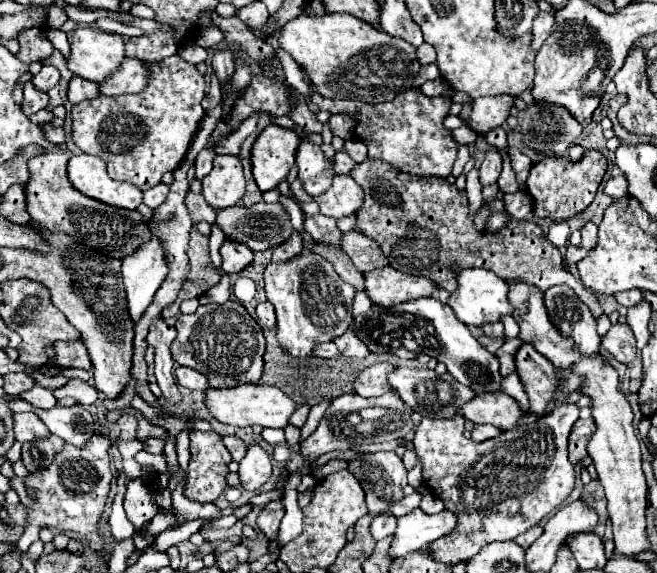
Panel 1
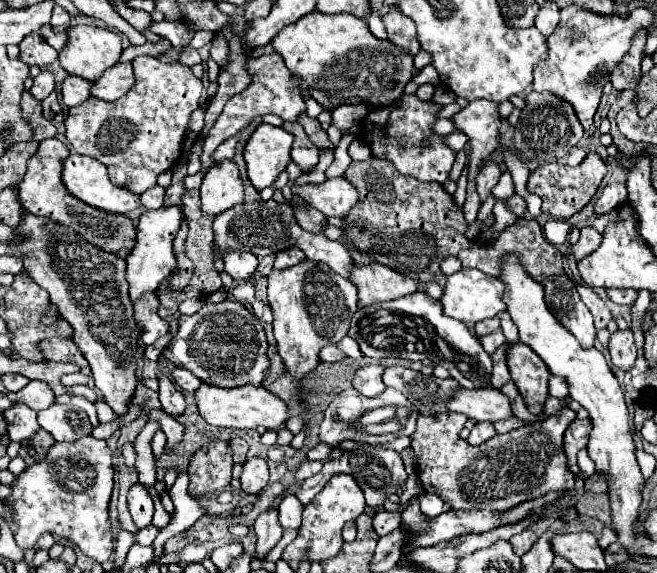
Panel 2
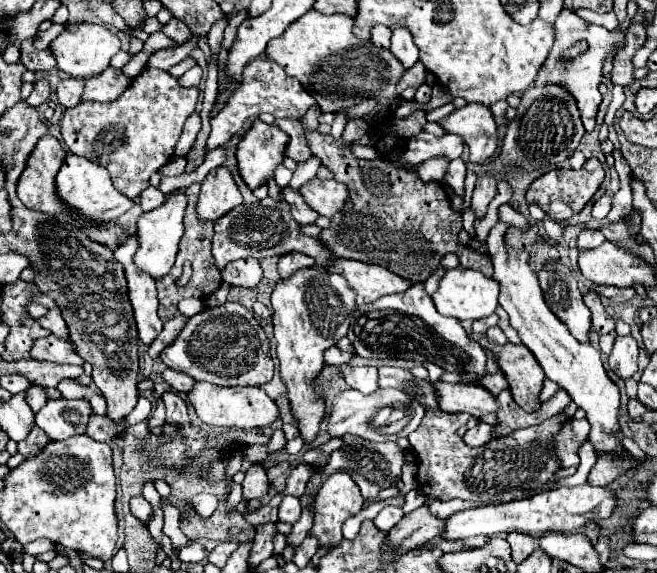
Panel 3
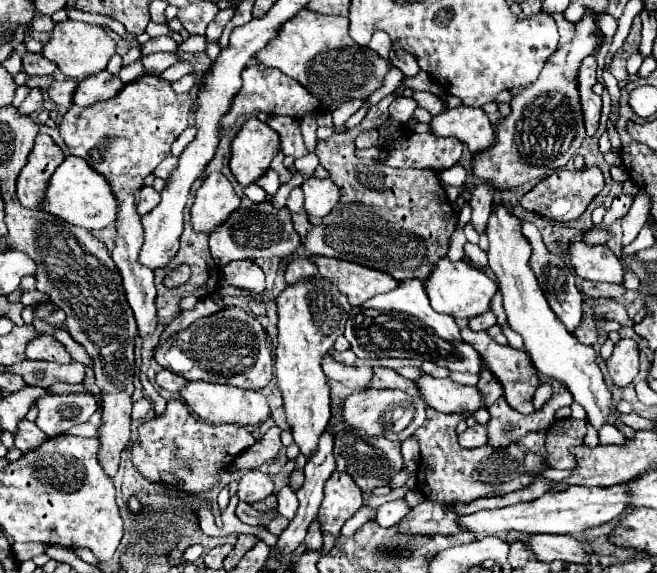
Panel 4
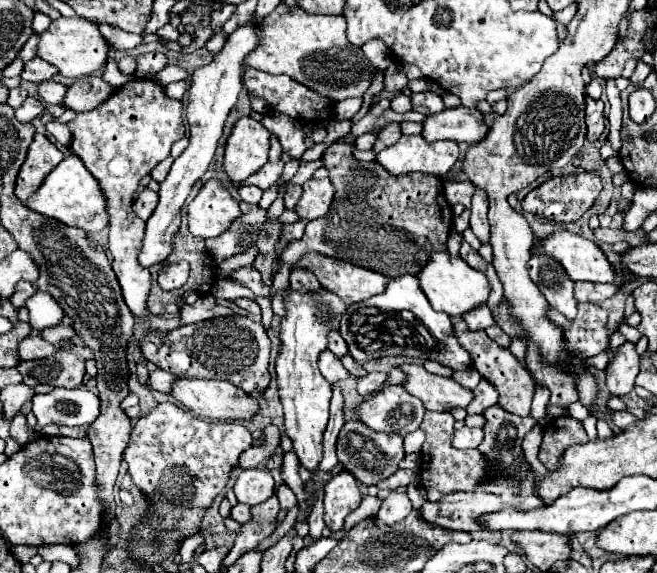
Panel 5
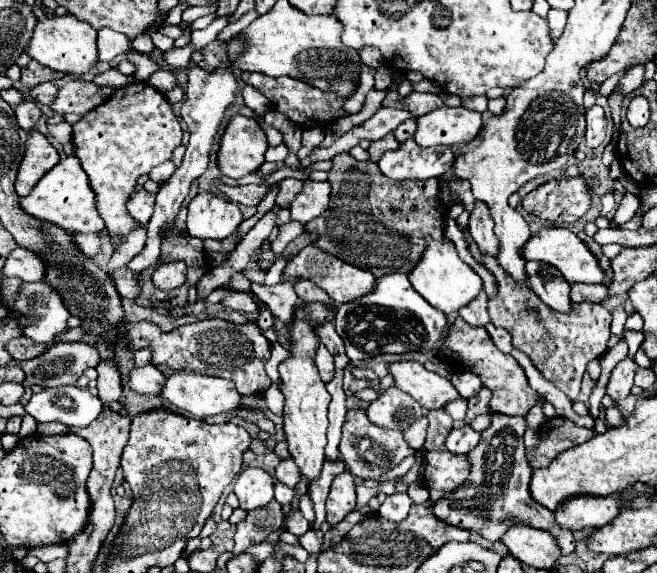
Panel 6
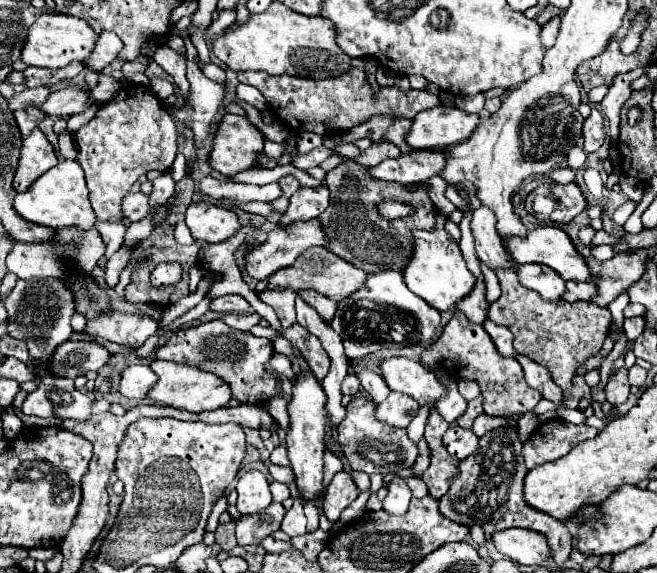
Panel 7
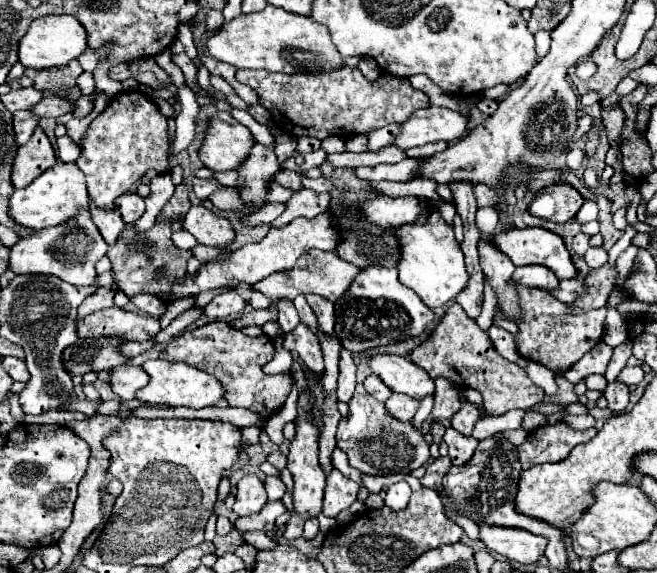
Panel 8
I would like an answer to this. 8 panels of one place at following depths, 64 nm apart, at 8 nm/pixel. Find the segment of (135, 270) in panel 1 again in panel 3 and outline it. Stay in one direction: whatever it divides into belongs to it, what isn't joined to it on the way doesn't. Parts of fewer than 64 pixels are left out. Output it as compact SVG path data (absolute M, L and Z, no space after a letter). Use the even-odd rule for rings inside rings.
M178 188L178 190L170 192L162 206L158 206L152 212L144 212L138 218L140 248L138 248L136 256L134 256L134 260L136 260L138 268L144 268L154 278L160 278L160 276L168 274L170 268L174 266L174 260L176 260L176 254L178 254L178 242L180 242L180 238L184 234L182 218L184 218L184 208L186 208L186 202L188 202L184 192L186 192L186 188Z

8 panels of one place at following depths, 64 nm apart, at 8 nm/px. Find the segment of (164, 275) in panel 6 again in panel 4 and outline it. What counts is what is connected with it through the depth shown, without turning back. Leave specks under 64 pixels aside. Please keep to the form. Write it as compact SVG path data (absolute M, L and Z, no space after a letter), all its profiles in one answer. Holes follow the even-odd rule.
M183 263L176 269L170 271L164 278L164 286L168 288L176 288L176 286L182 286L188 278L191 276L191 270L188 264Z

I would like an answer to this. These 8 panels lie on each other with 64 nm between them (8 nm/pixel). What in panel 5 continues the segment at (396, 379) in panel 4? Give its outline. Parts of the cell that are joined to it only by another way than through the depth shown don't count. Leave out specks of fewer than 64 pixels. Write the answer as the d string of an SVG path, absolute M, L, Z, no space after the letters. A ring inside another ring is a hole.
M370 372L368 376L364 376L364 378L360 378L358 382L356 382L356 390L358 390L358 394L368 394L368 392L374 392L376 388L380 388L384 382L386 382L386 378L388 378L388 374L382 374L382 372Z

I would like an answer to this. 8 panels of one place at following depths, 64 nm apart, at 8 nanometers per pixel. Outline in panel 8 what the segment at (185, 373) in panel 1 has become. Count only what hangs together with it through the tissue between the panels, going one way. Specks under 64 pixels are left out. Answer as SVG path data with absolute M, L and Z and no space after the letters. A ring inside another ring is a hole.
M126 364L124 368L114 368L110 372L112 392L122 400L132 400L136 394L136 388L142 388L144 384L148 384L148 376L146 372L142 372L140 366Z

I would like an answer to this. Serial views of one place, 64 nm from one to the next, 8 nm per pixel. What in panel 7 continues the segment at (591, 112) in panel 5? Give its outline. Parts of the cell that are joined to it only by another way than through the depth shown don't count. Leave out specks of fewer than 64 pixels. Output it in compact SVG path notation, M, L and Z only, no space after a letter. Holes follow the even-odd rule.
M592 110L592 114L586 118L584 128L582 128L582 136L584 136L584 150L588 154L596 152L602 142L604 142L604 118L600 114L600 110Z

